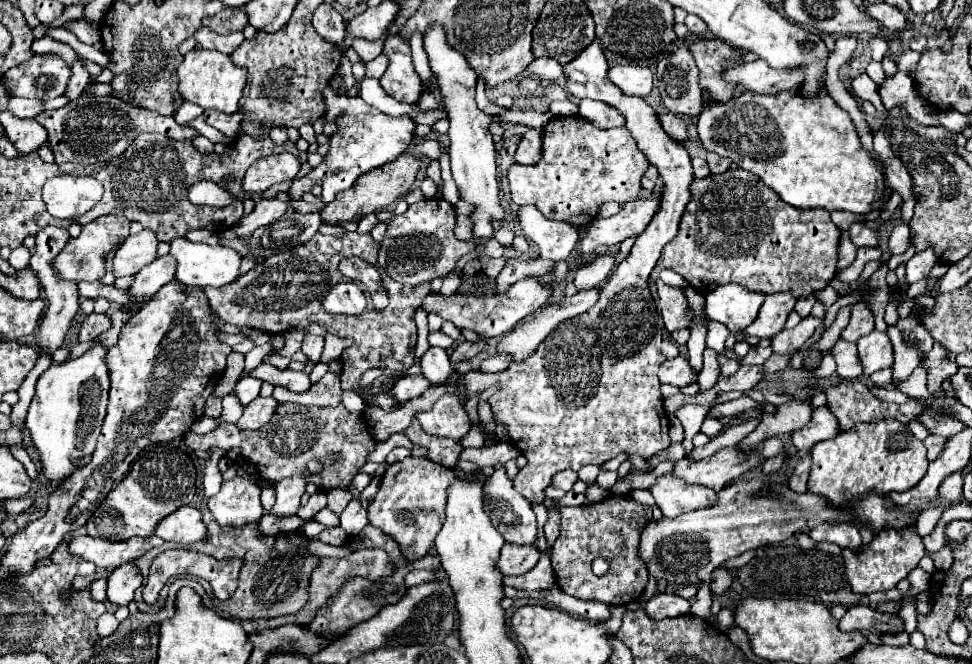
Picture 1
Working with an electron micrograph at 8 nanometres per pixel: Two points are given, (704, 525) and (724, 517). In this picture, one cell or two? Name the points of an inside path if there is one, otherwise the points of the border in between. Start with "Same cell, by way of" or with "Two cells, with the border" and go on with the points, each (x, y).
Same cell, by way of (714, 525)

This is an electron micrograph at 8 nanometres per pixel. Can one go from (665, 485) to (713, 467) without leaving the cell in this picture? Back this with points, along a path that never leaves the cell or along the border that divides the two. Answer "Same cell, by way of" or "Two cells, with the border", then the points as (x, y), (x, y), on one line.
Two cells, with the border (670, 474), (674, 475), (676, 478), (684, 479), (687, 483), (709, 487), (709, 489), (712, 489), (713, 491), (717, 492)

